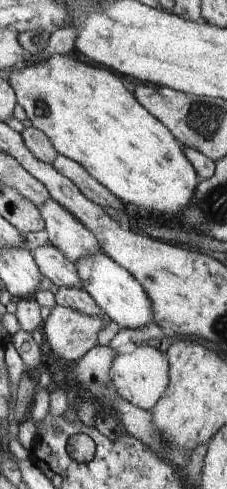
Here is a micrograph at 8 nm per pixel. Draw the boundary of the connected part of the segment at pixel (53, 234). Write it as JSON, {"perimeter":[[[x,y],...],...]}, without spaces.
{"perimeter":[[[49,198],[38,208],[43,218],[48,240],[71,263],[75,264],[87,255],[103,251],[93,232],[90,232],[59,202]]]}

